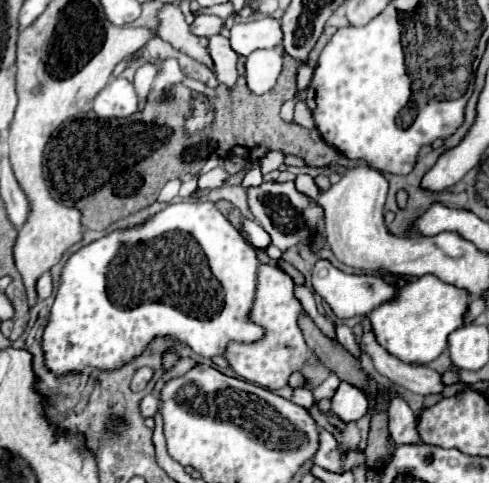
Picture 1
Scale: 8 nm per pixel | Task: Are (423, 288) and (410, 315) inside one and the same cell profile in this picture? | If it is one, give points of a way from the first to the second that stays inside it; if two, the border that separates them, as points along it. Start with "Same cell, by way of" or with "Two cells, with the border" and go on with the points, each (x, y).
Same cell, by way of (413, 301)

